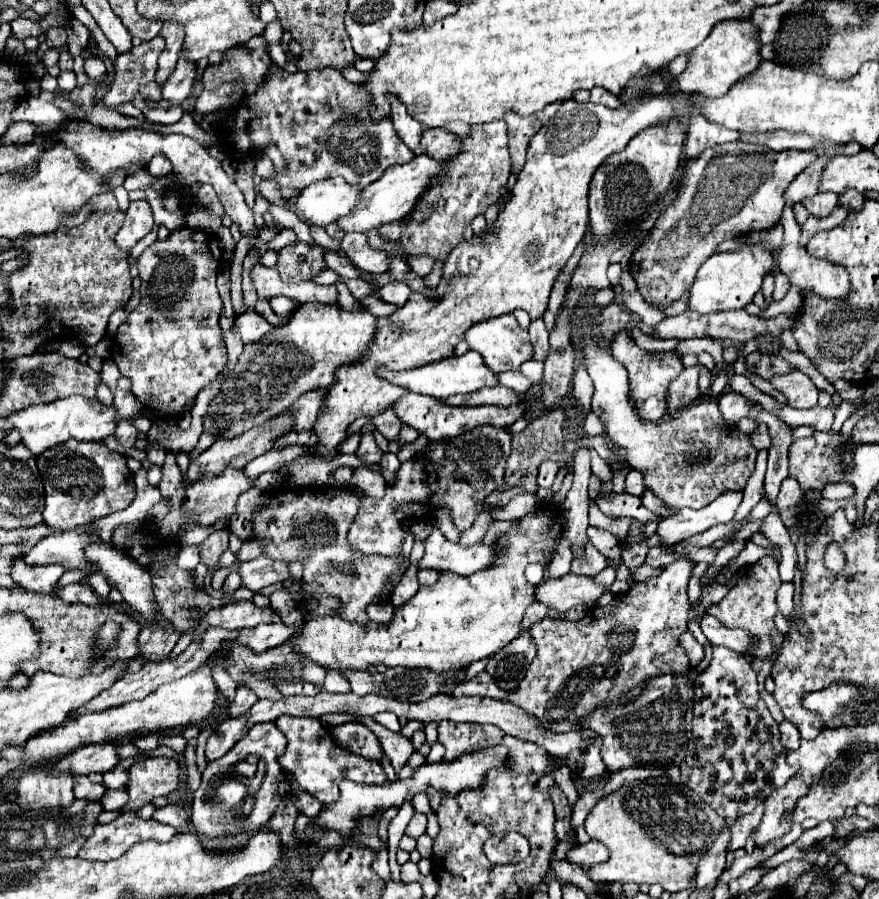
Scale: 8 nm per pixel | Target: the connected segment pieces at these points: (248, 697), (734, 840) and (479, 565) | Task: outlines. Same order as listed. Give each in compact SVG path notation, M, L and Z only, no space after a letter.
M239 685L237 693L235 693L235 699L229 703L229 715L231 717L239 717L241 713L249 711L255 701L257 701L257 695L249 687Z
M757 805L757 809L753 809L753 813L747 813L745 817L739 817L733 827L731 827L731 843L729 843L729 849L739 849L739 847L745 847L745 841L747 837L751 835L753 829L757 829L761 817L765 813L765 805Z
M433 527L431 535L425 541L425 555L419 561L419 569L449 569L457 575L471 575L475 571L481 571L493 563L495 557L495 545L473 545L473 547L461 547L459 543L447 541L447 537L441 533L439 527Z

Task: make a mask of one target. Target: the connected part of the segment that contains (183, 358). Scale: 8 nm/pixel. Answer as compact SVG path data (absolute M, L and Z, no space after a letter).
M189 227L173 229L167 239L155 241L141 253L141 257L137 257L141 303L127 317L127 321L119 325L111 357L115 359L121 375L133 381L131 391L141 401L141 405L165 415L181 413L187 405L195 401L197 393L209 383L213 383L223 371L227 363L227 351L221 351L219 313L223 303L215 285L219 267L221 247L217 239L213 239L205 231L195 231Z

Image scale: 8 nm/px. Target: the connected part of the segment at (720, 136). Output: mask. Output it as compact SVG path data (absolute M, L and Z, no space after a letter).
M697 109L689 111L689 129L687 129L687 145L685 145L685 159L699 157L705 149L715 147L727 141L739 141L741 133L733 129L725 129L725 125L713 125L705 121Z

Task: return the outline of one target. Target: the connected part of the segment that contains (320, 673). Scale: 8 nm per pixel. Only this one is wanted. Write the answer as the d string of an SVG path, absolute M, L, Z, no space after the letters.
M305 661L305 675L301 675L303 681L309 681L309 683L313 683L317 687L323 687L325 675L327 675L325 669L321 669L319 665L313 665L311 661Z

